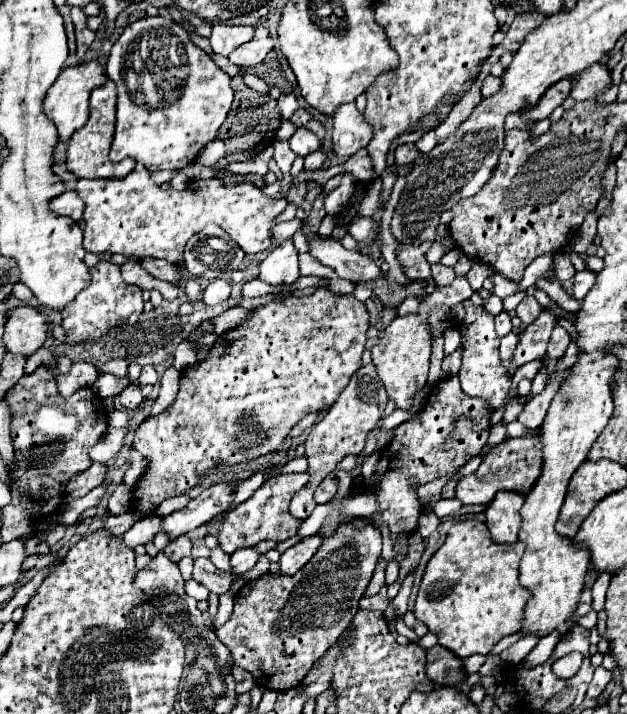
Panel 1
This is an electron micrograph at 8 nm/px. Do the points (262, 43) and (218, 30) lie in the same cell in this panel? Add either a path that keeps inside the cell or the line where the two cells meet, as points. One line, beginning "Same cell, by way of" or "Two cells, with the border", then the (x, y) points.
Two cells, with the border (227, 56), (236, 47), (252, 40), (255, 27)

